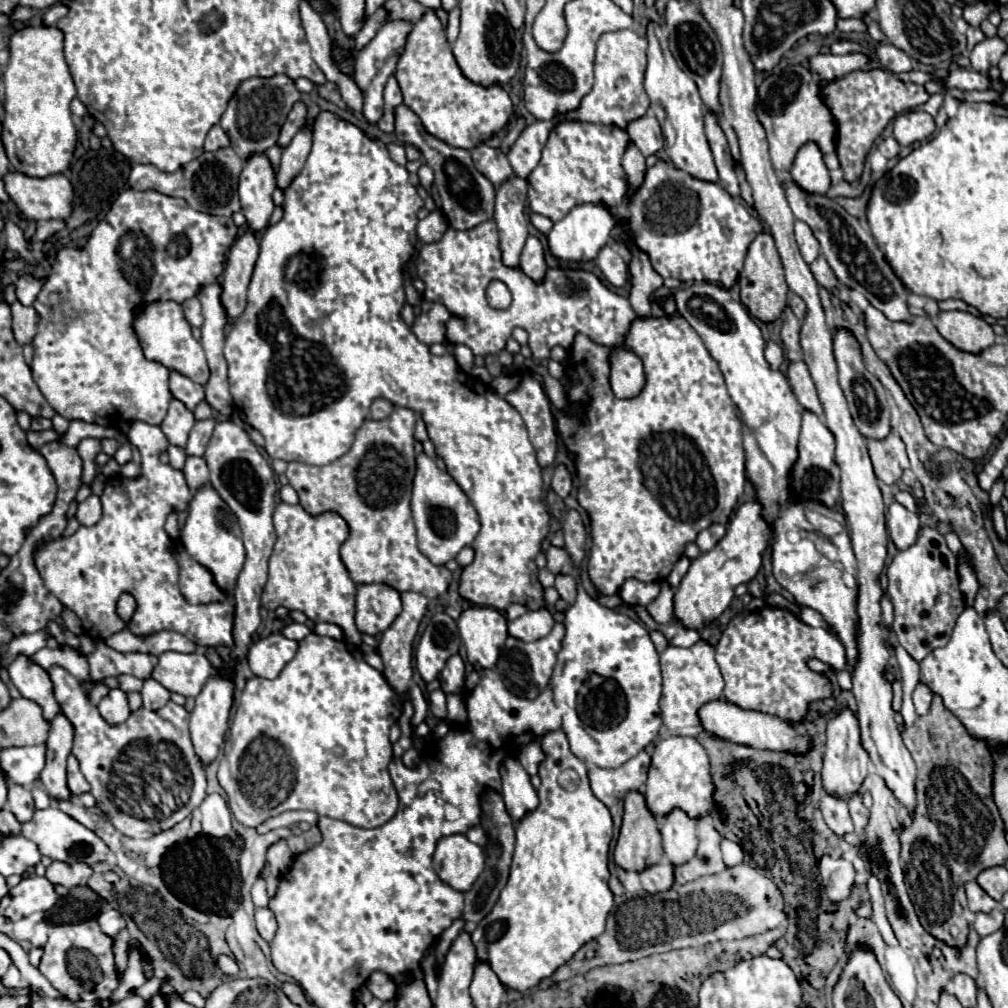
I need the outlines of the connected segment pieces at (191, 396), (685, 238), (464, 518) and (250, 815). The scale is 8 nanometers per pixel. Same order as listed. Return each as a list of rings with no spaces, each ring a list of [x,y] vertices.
[[[171,371],[169,389],[173,399],[181,401],[189,411],[193,411],[197,403],[203,401],[203,385],[193,383],[191,379],[185,379],[183,375],[177,375],[177,371]]]
[[[565,121],[557,125],[553,135],[543,149],[539,165],[527,177],[529,181],[529,207],[533,201],[533,213],[545,215],[551,221],[563,219],[575,205],[581,203],[601,203],[615,217],[617,225],[613,229],[611,239],[631,243],[639,249],[639,241],[643,241],[643,251],[649,255],[653,269],[661,277],[675,277],[679,281],[709,281],[717,283],[725,289],[731,289],[737,283],[739,269],[743,267],[743,259],[747,253],[745,243],[751,243],[759,233],[765,231],[763,223],[753,217],[743,203],[735,201],[719,183],[709,183],[691,177],[689,173],[673,167],[669,161],[657,161],[653,167],[647,167],[643,185],[627,195],[627,175],[623,171],[621,159],[631,143],[627,131],[615,125],[599,125],[599,123],[579,123]]]
[[[425,453],[417,455],[417,473],[413,479],[413,497],[411,511],[417,527],[419,551],[427,555],[433,563],[443,565],[465,547],[471,545],[475,535],[479,533],[479,517],[473,503],[461,491],[461,487],[453,481],[453,477],[441,471],[431,457]]]
[[[317,633],[307,635],[277,679],[249,679],[245,685],[225,741],[225,761],[237,787],[225,793],[233,817],[245,827],[257,827],[283,811],[309,809],[355,827],[385,825],[399,808],[387,765],[393,759],[389,727],[399,719],[401,707],[403,699],[377,669],[365,663],[355,645]]]

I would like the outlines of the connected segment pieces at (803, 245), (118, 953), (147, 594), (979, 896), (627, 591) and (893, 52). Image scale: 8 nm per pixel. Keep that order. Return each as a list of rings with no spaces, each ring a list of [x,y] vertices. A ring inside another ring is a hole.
[[[795,221],[795,241],[799,245],[799,251],[805,263],[813,263],[813,259],[817,259],[819,255],[819,243],[809,231],[809,227],[805,227],[805,223],[801,221]]]
[[[121,933],[113,937],[115,971],[117,971],[117,977],[119,977],[119,979],[123,977],[125,969],[127,969],[127,957],[129,957],[129,953],[131,953],[133,949],[141,953],[141,963],[149,963],[149,961],[151,961],[151,957],[145,953],[143,945],[141,945],[137,939],[133,939],[133,937],[125,937],[125,935],[121,935]]]
[[[135,421],[127,433],[141,453],[141,477],[123,479],[121,487],[107,485],[101,503],[103,517],[93,527],[79,527],[69,537],[43,541],[33,551],[35,567],[45,587],[69,609],[73,609],[93,641],[105,641],[109,635],[127,627],[135,635],[151,635],[163,629],[177,631],[203,647],[233,647],[233,613],[235,603],[227,597],[223,603],[191,605],[179,591],[179,565],[173,553],[173,541],[165,533],[165,519],[171,511],[187,509],[191,491],[181,471],[163,465],[159,455],[167,451],[169,441],[161,427]],[[121,593],[135,597],[137,609],[125,623],[117,615],[117,599]]]
[[[975,881],[967,883],[965,885],[965,891],[967,891],[967,899],[969,899],[969,911],[971,913],[977,913],[977,911],[983,911],[983,913],[989,913],[997,907],[997,901],[989,899],[989,895],[985,895],[985,891],[981,891],[981,887],[977,887]]]
[[[625,579],[617,593],[627,605],[645,607],[659,595],[659,583],[643,583],[637,579]]]
[[[887,41],[885,43],[879,43],[879,47],[877,47],[877,59],[879,59],[879,63],[885,69],[889,69],[893,73],[907,73],[907,71],[913,69],[909,55],[905,55],[901,49],[893,47]]]

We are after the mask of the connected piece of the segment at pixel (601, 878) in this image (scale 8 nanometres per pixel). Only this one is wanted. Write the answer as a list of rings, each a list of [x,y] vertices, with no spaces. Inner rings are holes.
[[[555,731],[555,733],[549,733],[543,737],[543,751],[545,751],[545,763],[541,763],[539,767],[539,777],[541,777],[541,787],[539,787],[539,807],[525,815],[525,819],[521,819],[517,825],[515,825],[515,835],[517,835],[517,841],[515,841],[515,853],[513,853],[513,863],[511,863],[511,873],[509,873],[509,881],[505,885],[505,889],[501,891],[499,895],[499,901],[495,903],[495,907],[491,909],[491,913],[477,925],[477,929],[471,933],[471,941],[477,949],[477,961],[479,963],[489,963],[489,967],[493,969],[493,973],[499,977],[499,981],[507,987],[507,989],[515,989],[515,991],[527,991],[531,987],[535,987],[541,979],[545,977],[551,977],[555,973],[555,969],[559,969],[561,965],[565,965],[577,951],[581,945],[585,945],[587,941],[599,937],[605,929],[605,919],[607,919],[607,913],[611,911],[613,907],[613,893],[609,891],[609,869],[607,869],[607,853],[609,853],[609,843],[611,843],[611,835],[613,835],[613,821],[611,821],[611,815],[609,815],[609,809],[593,795],[591,787],[589,787],[589,779],[587,779],[587,767],[581,759],[577,759],[571,749],[569,749],[569,742],[564,731]],[[569,769],[569,787],[565,787],[561,783],[561,775]]]

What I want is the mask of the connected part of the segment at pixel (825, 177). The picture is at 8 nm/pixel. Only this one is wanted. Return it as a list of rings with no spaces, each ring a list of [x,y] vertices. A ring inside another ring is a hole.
[[[807,143],[799,149],[791,169],[791,179],[807,193],[825,195],[829,191],[829,171],[825,167],[823,153],[815,143]]]

